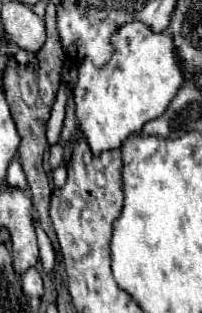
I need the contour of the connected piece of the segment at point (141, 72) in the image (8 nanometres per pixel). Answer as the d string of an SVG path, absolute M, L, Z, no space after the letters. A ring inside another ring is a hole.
M131 21L111 35L111 47L113 55L103 67L95 67L89 59L85 59L79 65L79 81L75 87L77 121L87 141L91 141L91 153L95 157L99 157L103 151L119 149L127 135L141 131L141 127L147 121L161 117L161 113L165 113L169 101L177 95L179 87L185 81L181 63L177 61L177 51L173 49L173 37L169 37L169 31L153 33L149 25L141 21Z

